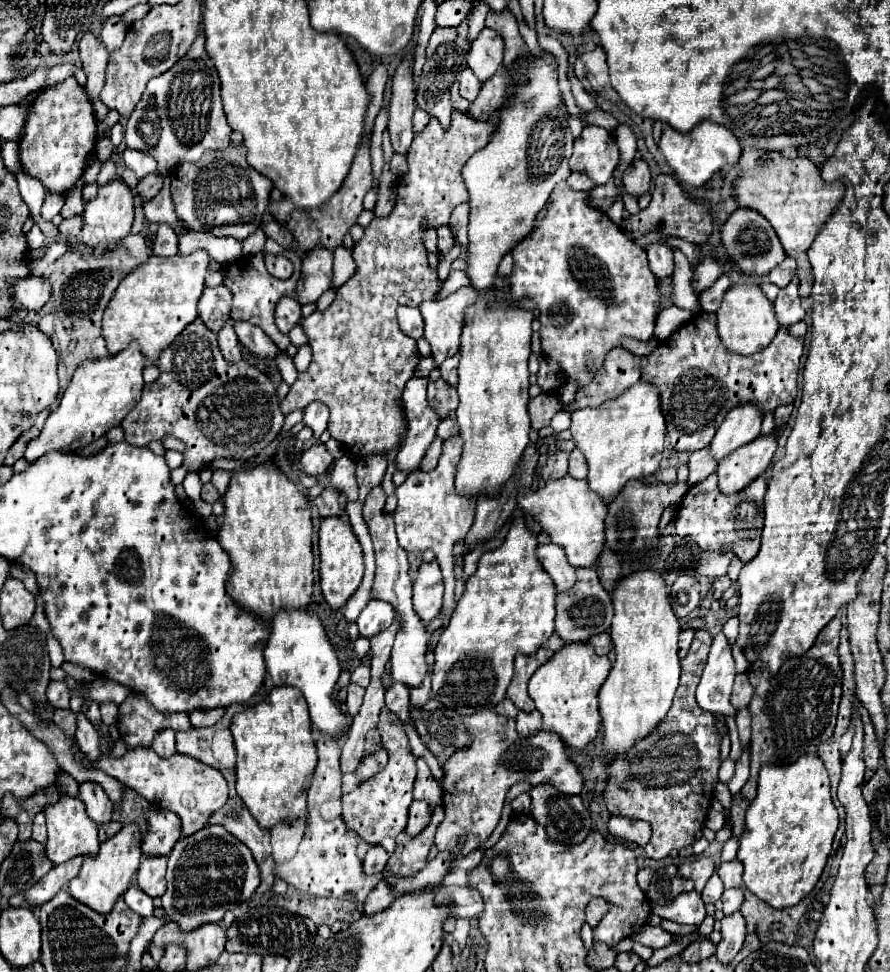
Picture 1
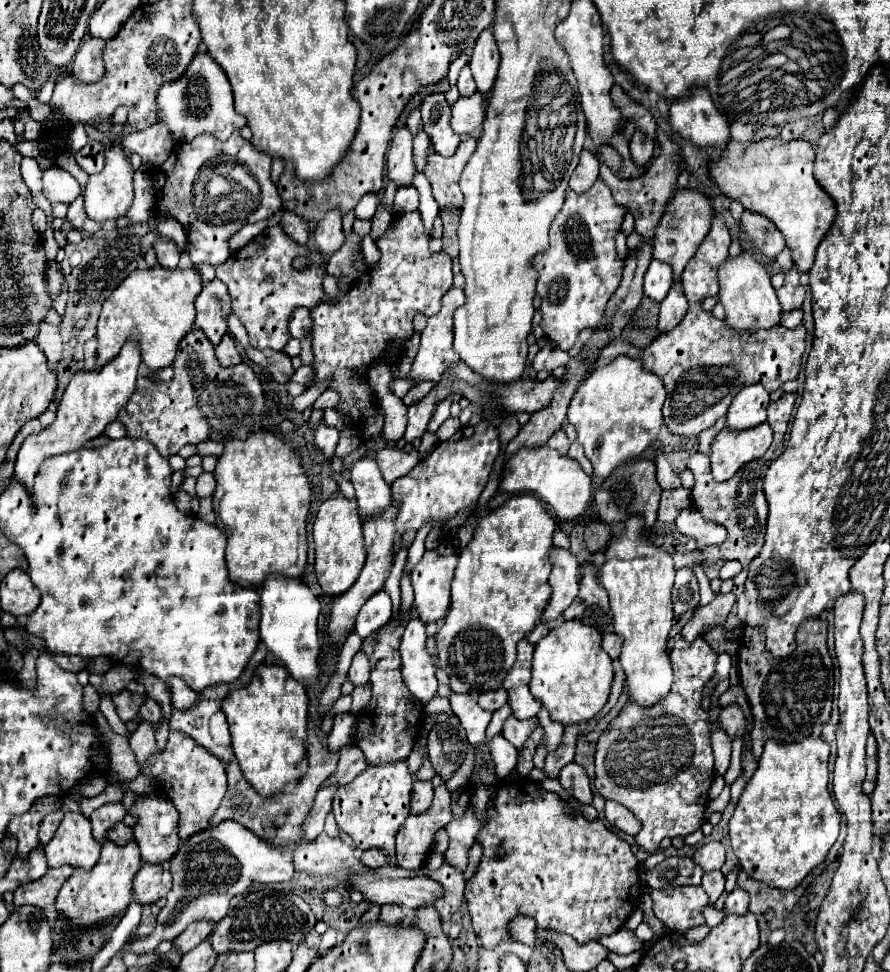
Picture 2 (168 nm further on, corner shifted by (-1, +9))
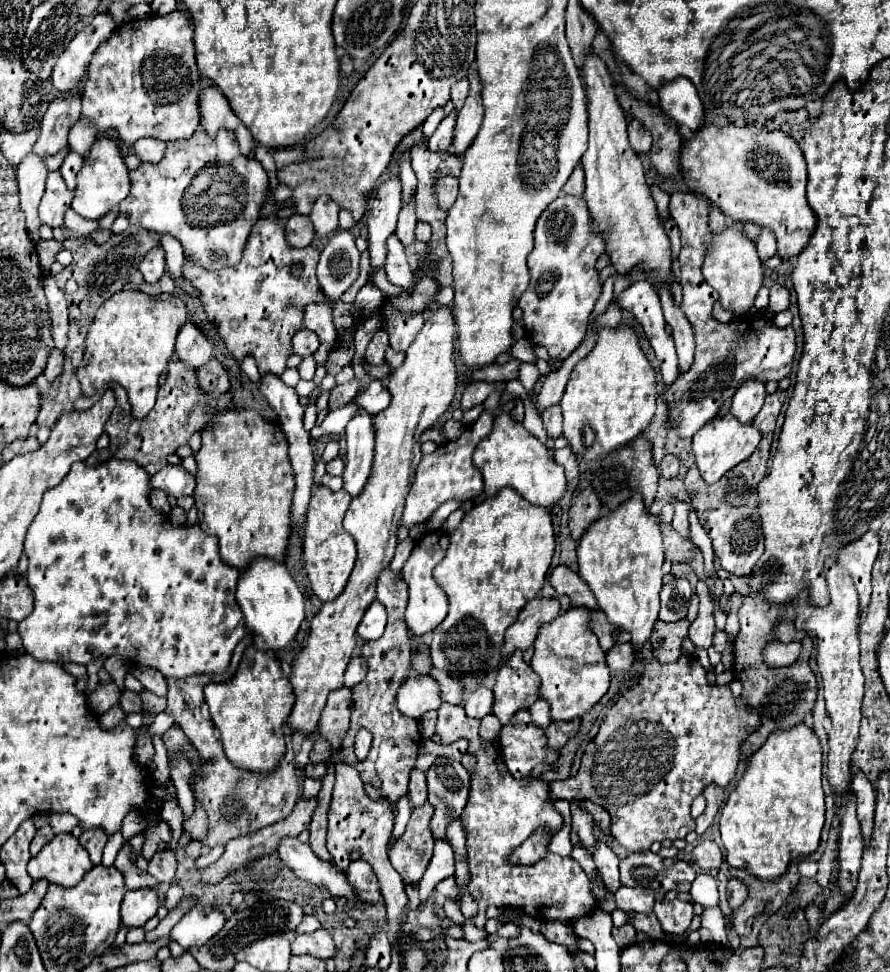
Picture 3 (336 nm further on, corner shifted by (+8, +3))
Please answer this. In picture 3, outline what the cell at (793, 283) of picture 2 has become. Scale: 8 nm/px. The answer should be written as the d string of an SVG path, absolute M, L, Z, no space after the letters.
M774 284L770 288L770 306L768 306L768 310L772 314L778 314L782 310L788 310L788 304L790 304L788 290L784 286L780 286L780 284Z

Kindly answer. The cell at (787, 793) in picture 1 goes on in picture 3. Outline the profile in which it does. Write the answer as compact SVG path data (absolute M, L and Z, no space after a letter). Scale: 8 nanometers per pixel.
M804 722L788 730L774 730L750 756L744 776L722 808L720 834L726 848L726 862L748 870L756 878L774 880L788 870L792 858L816 852L822 826L822 746L818 736Z

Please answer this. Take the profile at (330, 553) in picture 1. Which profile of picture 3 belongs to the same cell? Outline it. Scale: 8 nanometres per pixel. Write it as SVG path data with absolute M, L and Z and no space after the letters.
M314 486L312 490L312 500L304 526L304 562L312 592L322 602L330 602L342 594L356 562L354 538L350 538L350 534L346 534L346 530L342 528L342 518L350 506L350 500L352 496L346 494L346 490L332 492L326 486Z

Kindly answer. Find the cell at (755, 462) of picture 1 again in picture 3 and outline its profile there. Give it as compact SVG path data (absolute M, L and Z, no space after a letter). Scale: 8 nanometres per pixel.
M730 412L724 416L714 416L710 422L706 422L692 438L692 450L696 456L696 466L706 480L706 484L718 482L730 468L746 460L760 442L760 434L752 424L740 424Z

